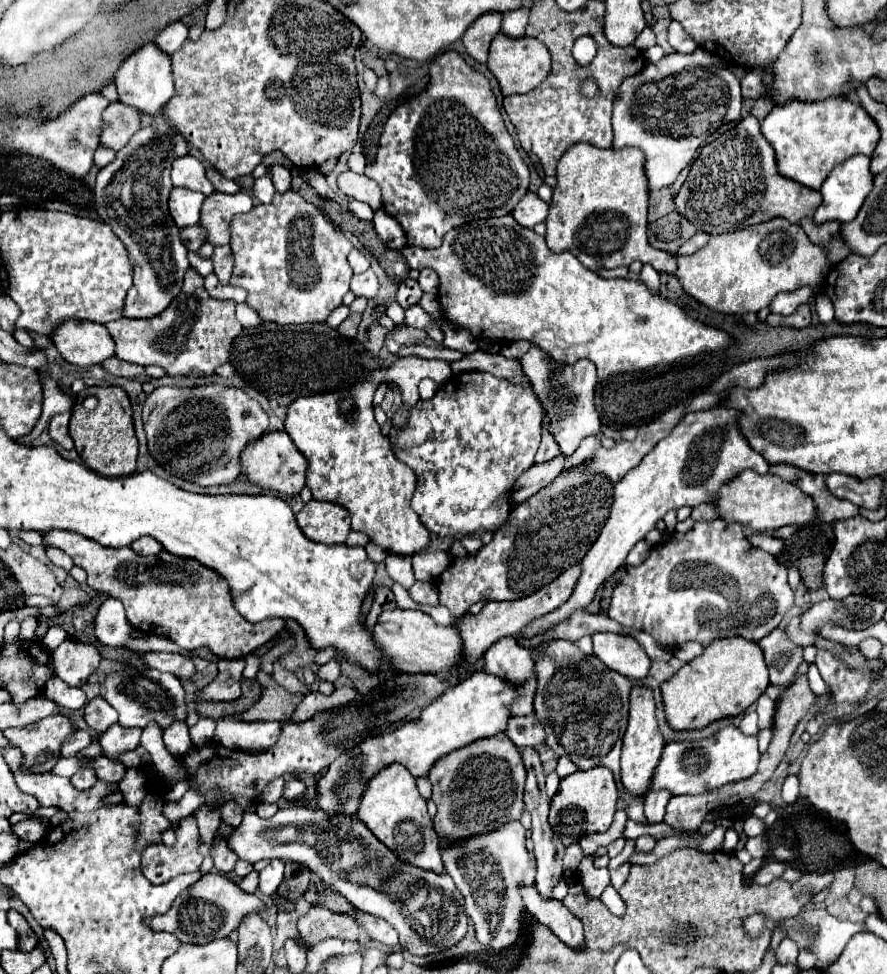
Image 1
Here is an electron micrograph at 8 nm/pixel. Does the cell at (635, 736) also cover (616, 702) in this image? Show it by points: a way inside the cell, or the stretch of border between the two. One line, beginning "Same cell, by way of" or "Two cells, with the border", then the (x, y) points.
Two cells, with the border (633, 686), (630, 693), (628, 728), (626, 729), (621, 748), (619, 780), (623, 790), (626, 790), (631, 796), (643, 798)

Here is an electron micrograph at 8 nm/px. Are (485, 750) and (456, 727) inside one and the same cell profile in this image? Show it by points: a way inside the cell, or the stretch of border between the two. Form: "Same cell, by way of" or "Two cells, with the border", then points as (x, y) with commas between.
Two cells, with the border (456, 752), (458, 749), (466, 748), (466, 745), (471, 745), (474, 744), (476, 741), (486, 740), (488, 737), (494, 737), (494, 735), (498, 735)

